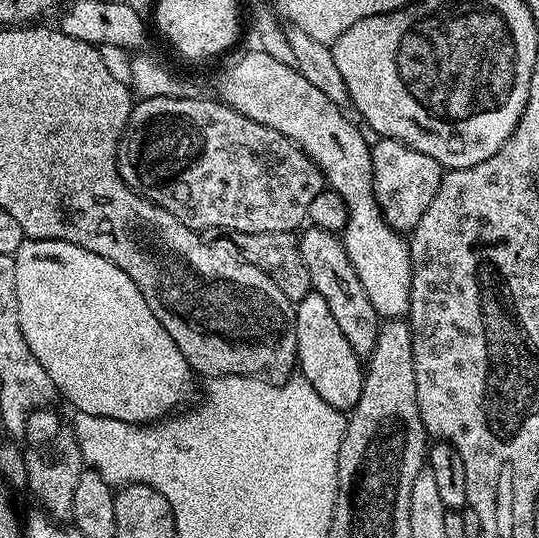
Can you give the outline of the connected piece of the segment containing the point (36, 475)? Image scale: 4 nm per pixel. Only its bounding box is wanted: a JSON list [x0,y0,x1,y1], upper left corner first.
[22,407,84,522]

